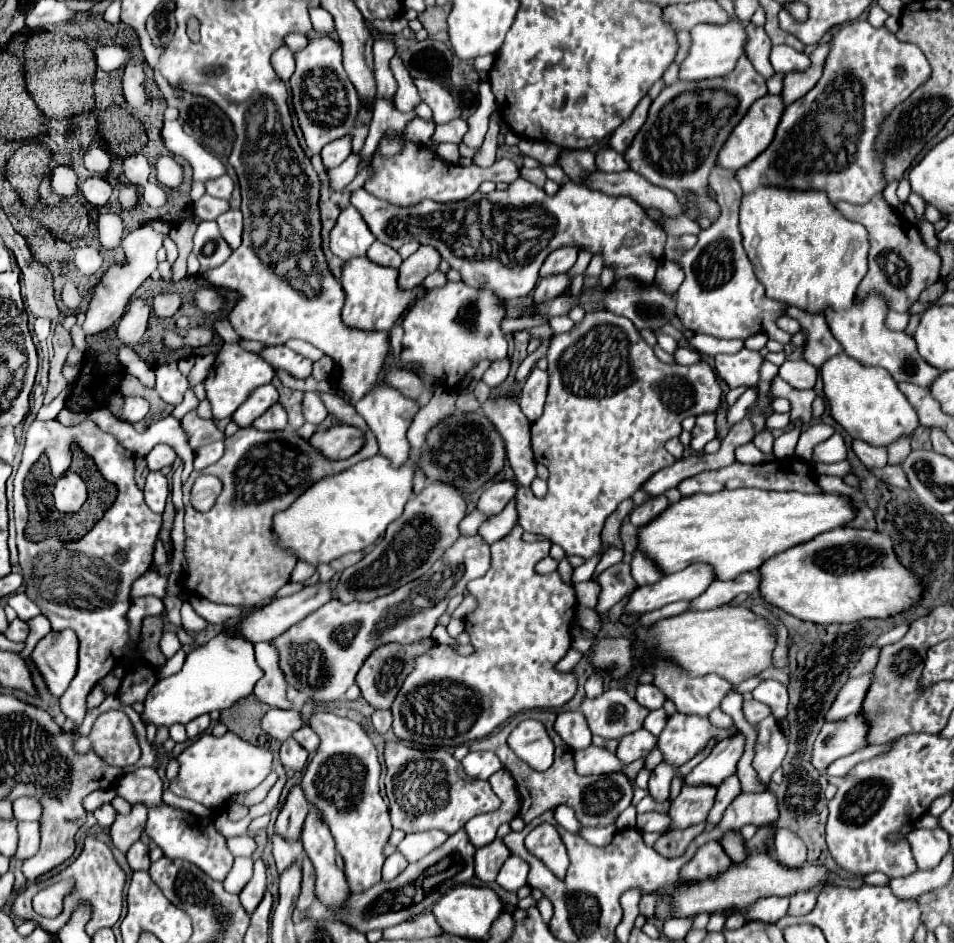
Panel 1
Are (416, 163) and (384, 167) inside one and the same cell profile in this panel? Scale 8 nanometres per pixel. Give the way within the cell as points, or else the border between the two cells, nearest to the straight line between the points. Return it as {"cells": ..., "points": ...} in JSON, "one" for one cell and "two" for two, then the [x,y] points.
{"cells":"one","points":[[395,171]]}

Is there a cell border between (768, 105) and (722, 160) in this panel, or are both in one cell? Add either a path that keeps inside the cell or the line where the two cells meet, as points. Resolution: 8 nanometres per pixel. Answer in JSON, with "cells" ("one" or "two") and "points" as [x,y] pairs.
{"cells":"one","points":[[768,127],[752,137]]}

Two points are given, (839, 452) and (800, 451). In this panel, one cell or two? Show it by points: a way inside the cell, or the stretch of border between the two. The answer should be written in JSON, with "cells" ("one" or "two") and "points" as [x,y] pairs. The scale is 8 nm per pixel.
{"cells":"two","points":[[812,461],[812,453],[815,449],[815,446],[817,446],[817,444],[821,444],[821,442],[824,442],[825,440],[828,440],[836,432]]}

